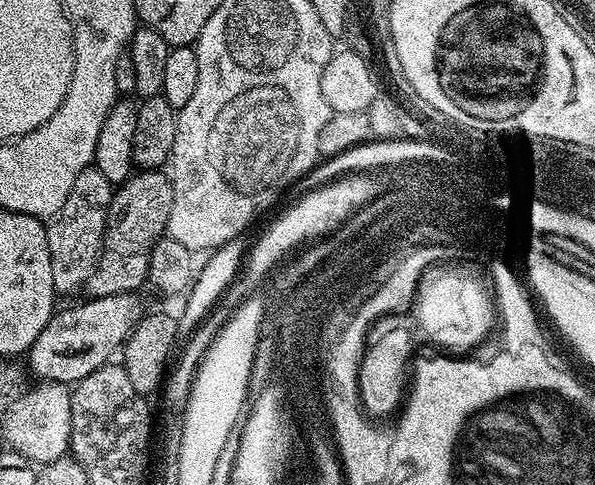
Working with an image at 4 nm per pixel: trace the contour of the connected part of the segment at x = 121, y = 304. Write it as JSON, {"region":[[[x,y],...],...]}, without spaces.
{"region":[[[136,294],[89,297],[78,307],[58,310],[43,325],[43,333],[35,337],[27,352],[27,367],[37,374],[38,380],[47,383],[75,385],[95,369],[106,366],[113,354],[124,348],[126,339],[143,317],[141,303]]]}

